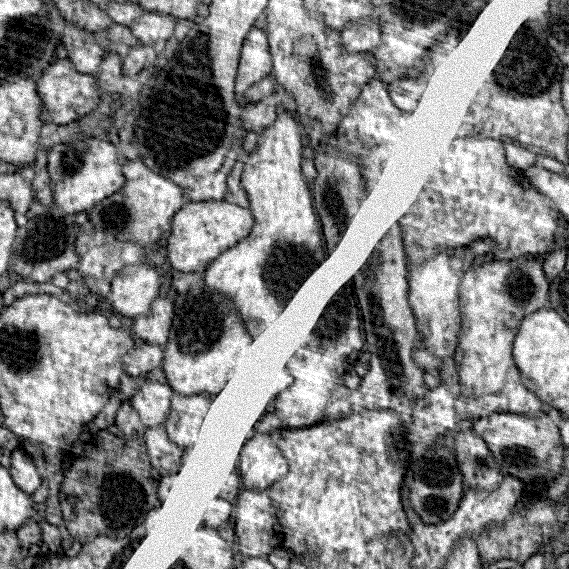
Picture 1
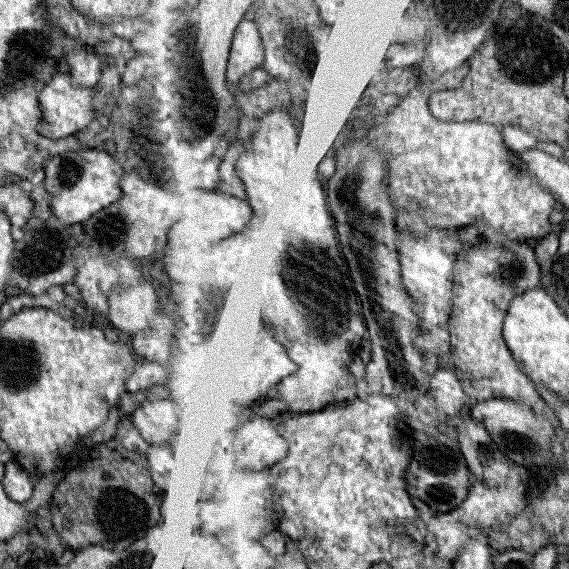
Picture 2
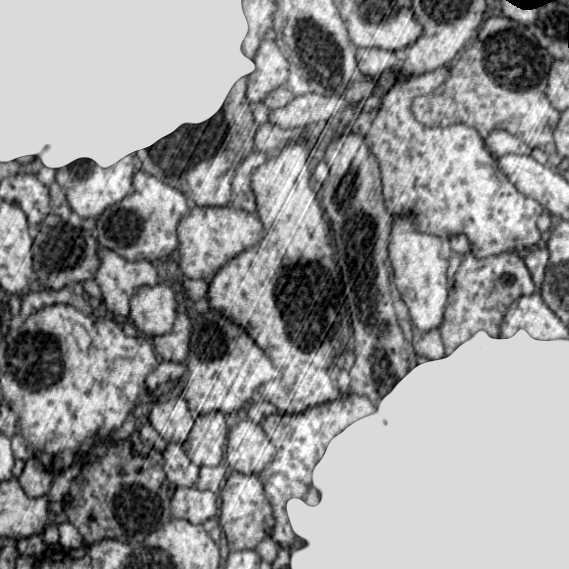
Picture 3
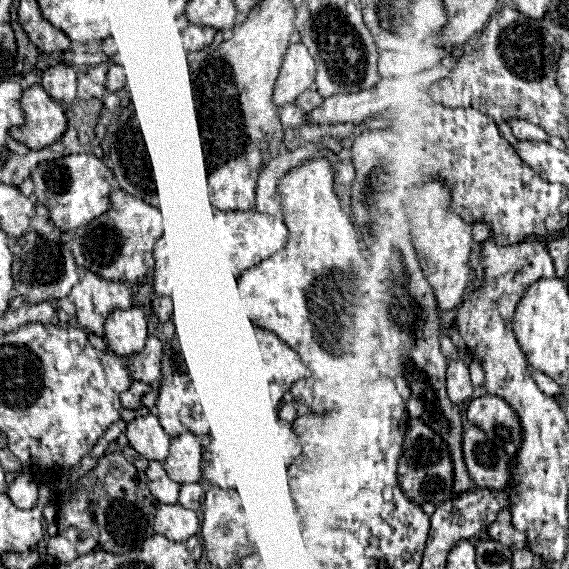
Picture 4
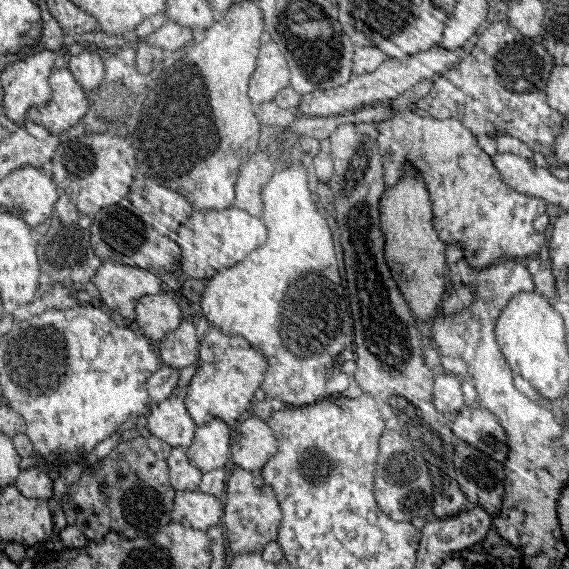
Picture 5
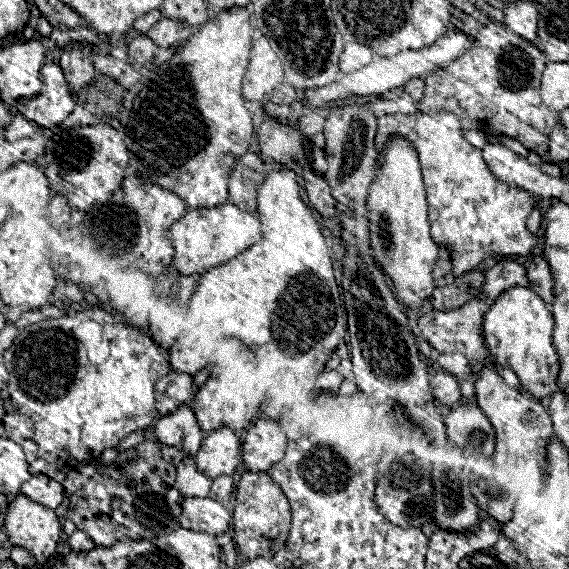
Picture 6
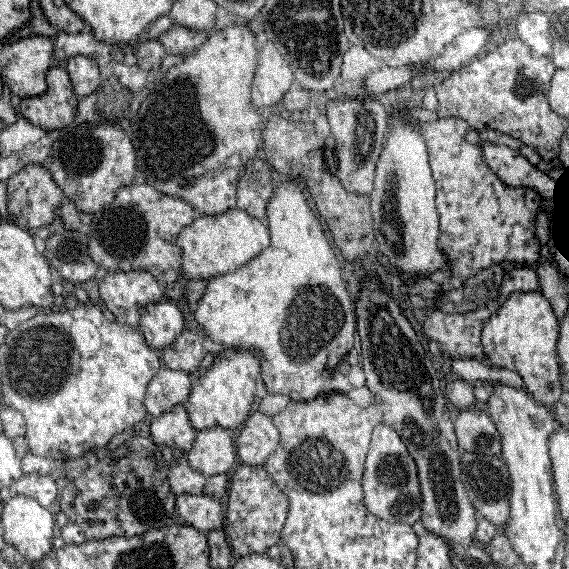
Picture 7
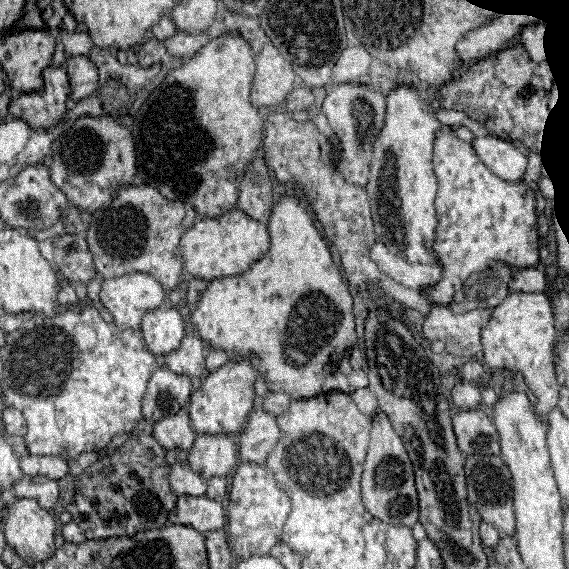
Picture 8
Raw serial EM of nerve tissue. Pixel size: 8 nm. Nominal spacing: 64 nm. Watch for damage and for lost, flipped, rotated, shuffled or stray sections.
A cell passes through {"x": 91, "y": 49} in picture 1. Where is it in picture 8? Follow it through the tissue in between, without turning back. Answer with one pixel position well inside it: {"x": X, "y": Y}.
{"x": 83, "y": 73}

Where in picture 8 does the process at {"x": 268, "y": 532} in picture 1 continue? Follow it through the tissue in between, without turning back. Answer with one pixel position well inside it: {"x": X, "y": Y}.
{"x": 259, "y": 506}

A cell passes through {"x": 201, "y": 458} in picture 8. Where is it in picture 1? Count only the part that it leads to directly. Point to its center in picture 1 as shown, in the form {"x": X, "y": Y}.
{"x": 189, "y": 413}

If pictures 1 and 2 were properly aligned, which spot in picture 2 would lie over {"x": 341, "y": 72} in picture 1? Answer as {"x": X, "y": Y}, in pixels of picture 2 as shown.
{"x": 383, "y": 83}

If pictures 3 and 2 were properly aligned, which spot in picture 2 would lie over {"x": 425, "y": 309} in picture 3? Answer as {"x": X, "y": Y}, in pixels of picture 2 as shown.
{"x": 432, "y": 301}

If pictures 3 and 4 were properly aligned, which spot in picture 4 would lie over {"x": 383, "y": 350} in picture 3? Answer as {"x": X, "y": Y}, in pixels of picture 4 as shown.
{"x": 407, "y": 333}

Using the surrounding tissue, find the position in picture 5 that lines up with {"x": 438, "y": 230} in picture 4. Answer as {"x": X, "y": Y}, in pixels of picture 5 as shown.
{"x": 413, "y": 247}

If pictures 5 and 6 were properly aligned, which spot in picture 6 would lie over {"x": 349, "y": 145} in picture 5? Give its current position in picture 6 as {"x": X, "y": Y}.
{"x": 341, "y": 141}

